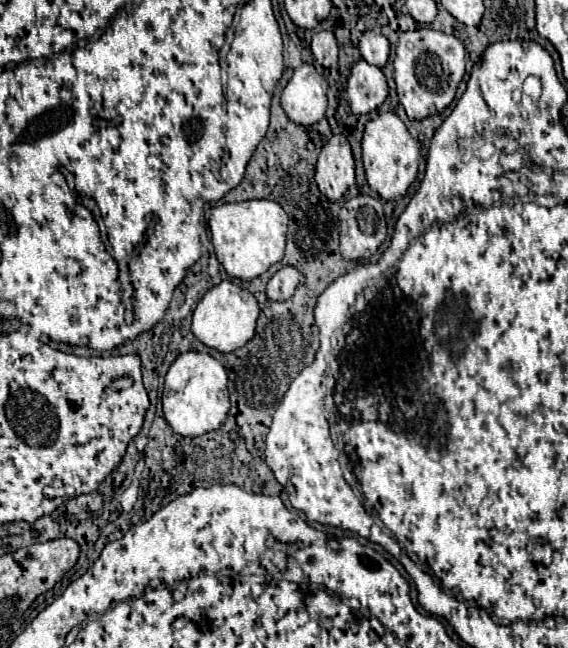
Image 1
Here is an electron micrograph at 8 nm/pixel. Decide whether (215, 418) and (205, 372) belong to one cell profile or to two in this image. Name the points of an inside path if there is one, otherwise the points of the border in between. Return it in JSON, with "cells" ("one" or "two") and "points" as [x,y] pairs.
{"cells":"one","points":[[205,402]]}

